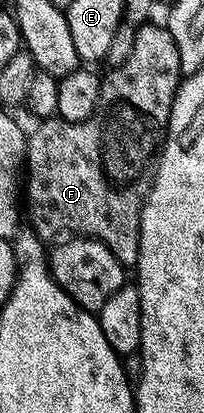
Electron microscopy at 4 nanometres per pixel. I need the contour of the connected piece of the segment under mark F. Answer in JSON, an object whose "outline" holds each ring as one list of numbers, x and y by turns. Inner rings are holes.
{"outline":[[148,22,138,25,133,38,133,51,129,53,129,58,121,62,121,66,111,68,108,76,104,75,101,80,101,94,97,102,97,110,85,122,69,122,58,118,43,118,38,121,35,129,30,129,27,136,27,155,25,157,25,208,31,211,29,226,39,235,44,242,51,242,56,239,55,232,62,228,72,228,72,233,83,238,100,240,113,255,117,257,120,264,124,266,135,266,139,262,139,251,141,250,141,213,143,204,147,201,147,196,151,192,151,183,155,181,155,169,157,167,157,157,160,155,163,142,167,138,167,124,171,120,171,107,175,101,175,95,181,83,183,71,181,70,181,58,177,54,177,42,173,42,173,34,162,23]]}

